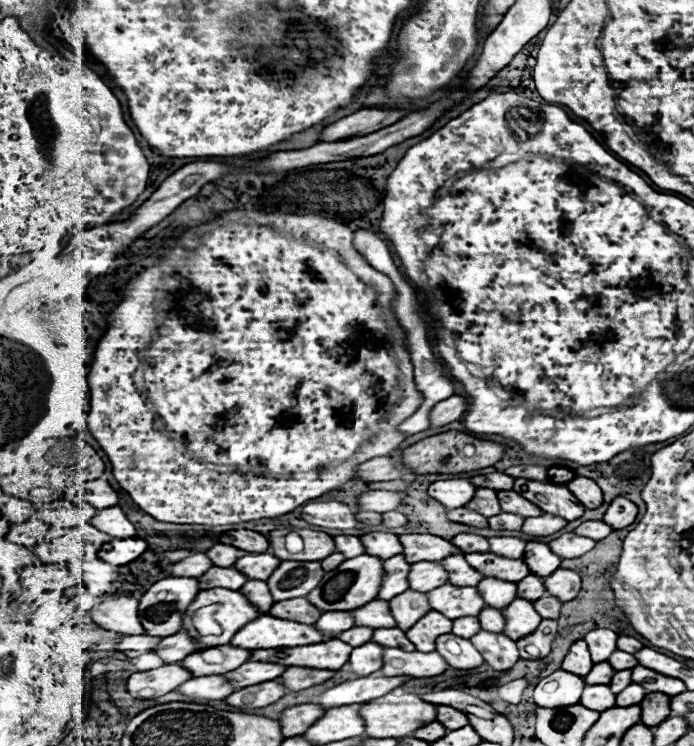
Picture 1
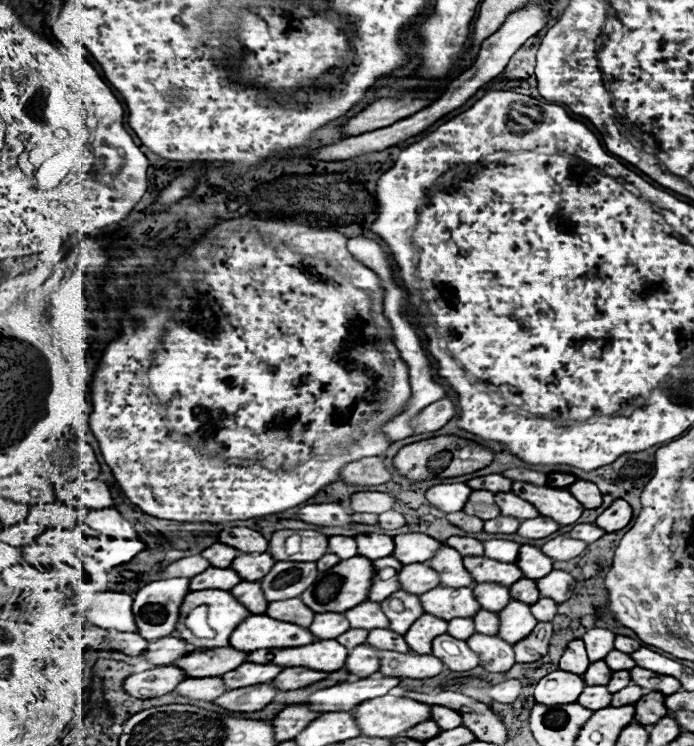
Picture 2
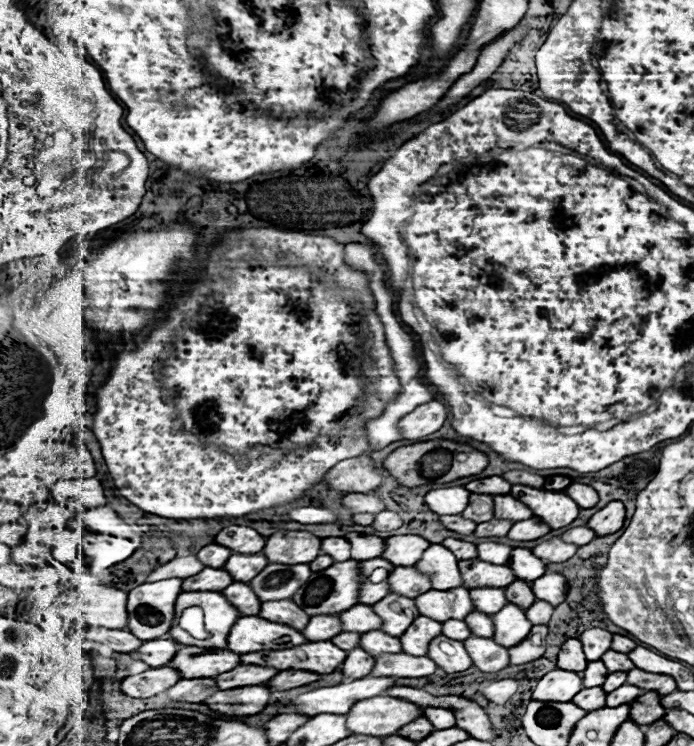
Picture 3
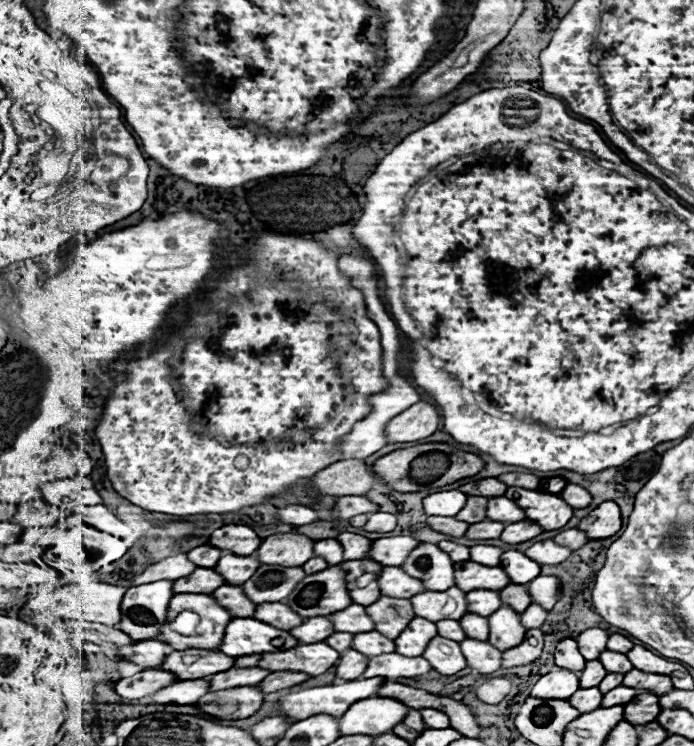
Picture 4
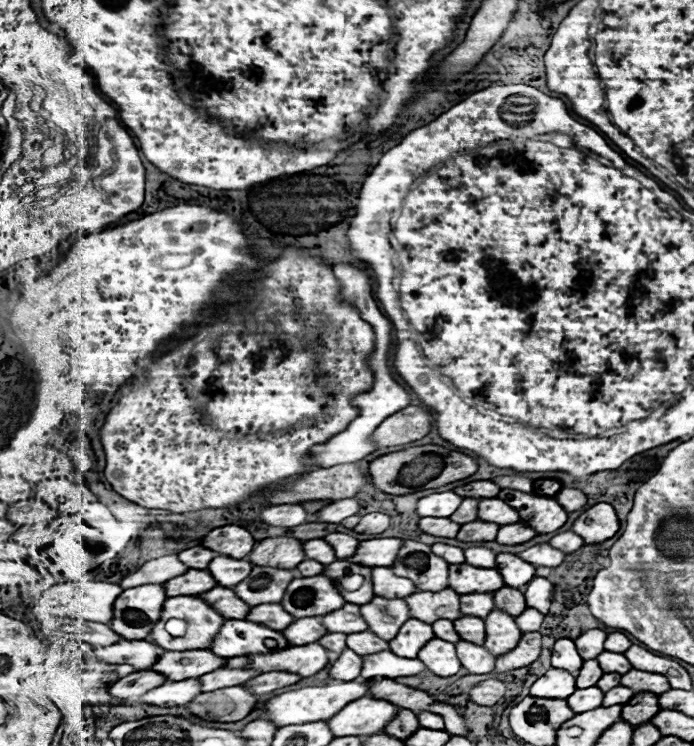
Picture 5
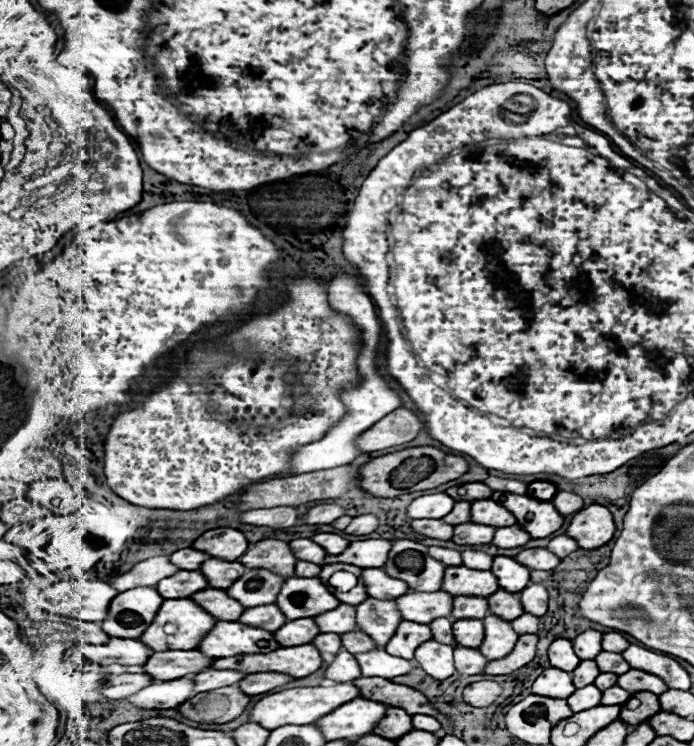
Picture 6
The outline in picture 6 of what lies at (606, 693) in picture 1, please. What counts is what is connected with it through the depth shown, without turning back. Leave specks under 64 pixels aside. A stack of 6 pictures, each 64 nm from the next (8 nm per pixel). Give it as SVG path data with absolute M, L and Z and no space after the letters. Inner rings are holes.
M590 684L586 688L578 688L570 698L568 698L568 704L572 708L572 712L580 712L584 708L594 708L596 704L600 704L600 698L602 698L602 692Z

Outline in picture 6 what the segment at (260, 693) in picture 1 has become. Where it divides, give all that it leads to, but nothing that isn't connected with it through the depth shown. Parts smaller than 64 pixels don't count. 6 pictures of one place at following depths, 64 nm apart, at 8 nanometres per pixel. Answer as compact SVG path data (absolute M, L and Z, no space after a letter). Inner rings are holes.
M236 686L218 688L214 692L200 692L194 698L180 704L176 710L196 722L208 724L224 724L238 718L246 706L250 704L250 696L244 694Z

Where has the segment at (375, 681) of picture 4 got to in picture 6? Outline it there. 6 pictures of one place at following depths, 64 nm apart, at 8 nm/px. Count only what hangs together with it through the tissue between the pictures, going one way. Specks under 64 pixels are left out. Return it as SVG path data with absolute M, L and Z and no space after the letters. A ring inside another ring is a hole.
M336 682L336 684L324 684L324 686L306 686L306 688L290 688L276 694L270 694L262 698L252 714L250 720L262 724L264 728L280 728L280 724L312 724L320 716L326 716L332 712L332 708L340 708L340 704L346 704L348 700L354 700L360 696L360 690L352 682Z

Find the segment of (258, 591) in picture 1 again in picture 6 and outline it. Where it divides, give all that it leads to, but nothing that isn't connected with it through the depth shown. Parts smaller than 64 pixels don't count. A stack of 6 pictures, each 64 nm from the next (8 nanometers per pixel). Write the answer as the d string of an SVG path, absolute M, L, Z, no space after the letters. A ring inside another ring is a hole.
M206 588L206 590L192 594L190 598L196 600L206 612L216 616L218 620L238 620L240 612L244 612L244 606L238 600L230 598L226 590Z

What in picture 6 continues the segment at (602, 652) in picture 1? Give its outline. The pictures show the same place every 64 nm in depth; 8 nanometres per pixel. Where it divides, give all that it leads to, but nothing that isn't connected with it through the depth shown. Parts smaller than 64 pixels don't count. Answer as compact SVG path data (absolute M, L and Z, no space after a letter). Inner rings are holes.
M586 630L582 634L578 634L572 644L574 644L574 652L580 660L594 660L602 648L600 648L600 640L602 640L602 632L598 630Z

